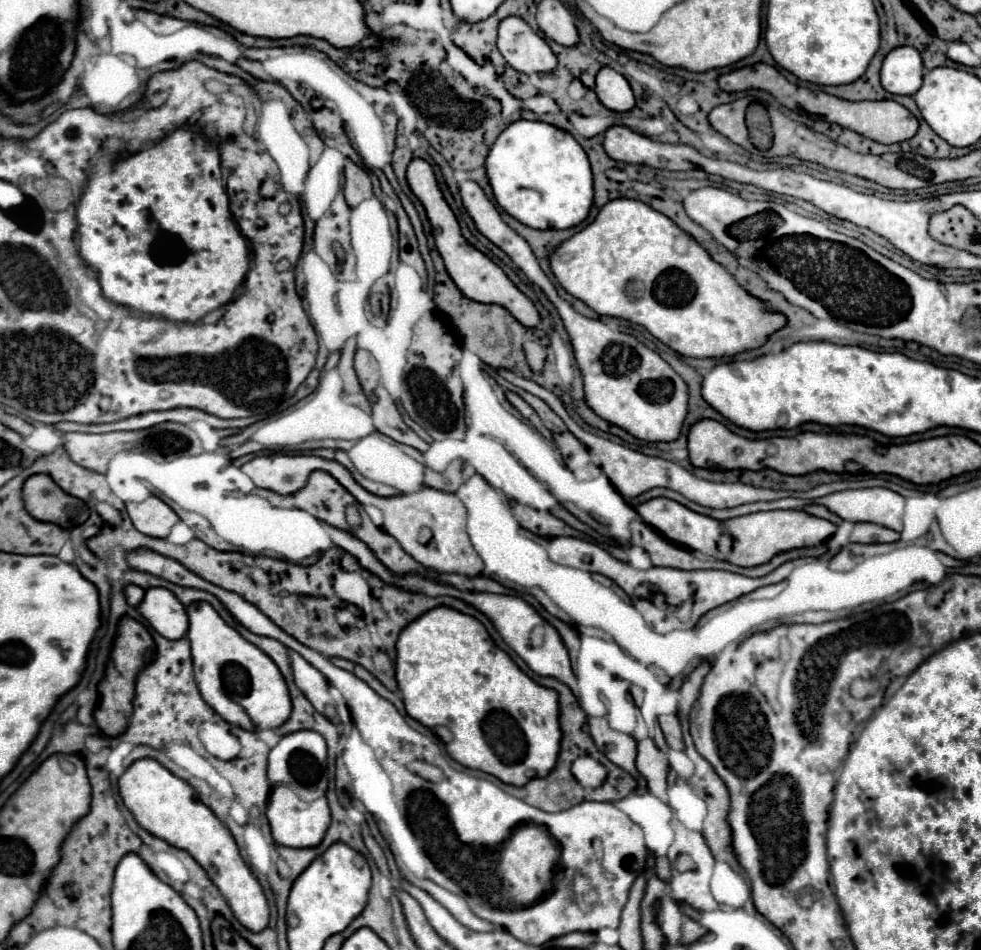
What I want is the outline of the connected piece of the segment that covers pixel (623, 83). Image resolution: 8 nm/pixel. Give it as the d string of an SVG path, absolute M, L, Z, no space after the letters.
M609 66L599 70L595 78L595 94L605 108L615 112L627 112L635 106L629 82Z

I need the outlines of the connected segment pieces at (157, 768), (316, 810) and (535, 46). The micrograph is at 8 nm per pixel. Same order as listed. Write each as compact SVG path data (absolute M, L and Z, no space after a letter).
M141 758L135 760L119 778L119 790L125 806L131 810L141 828L169 842L171 846L187 850L189 856L201 864L213 884L221 890L223 898L229 902L235 918L247 930L265 930L269 922L269 906L261 884L243 862L231 832L203 802L197 802L195 790L185 780L165 770L165 766L161 766L157 760Z
M299 730L287 734L269 752L267 778L271 782L271 798L267 806L267 820L271 826L273 840L289 848L313 848L317 846L331 822L331 812L325 798L315 798L313 802L301 800L293 790L293 782L307 788L327 788L327 744L321 734L313 730Z
M517 16L501 20L497 48L511 68L523 74L551 72L557 66L557 58L547 42L535 34L523 18Z

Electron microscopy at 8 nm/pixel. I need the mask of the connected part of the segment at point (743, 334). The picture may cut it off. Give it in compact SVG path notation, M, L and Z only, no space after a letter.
M617 198L607 202L589 226L561 242L551 252L549 266L565 292L583 300L599 316L613 316L641 324L657 340L683 356L735 356L743 350L759 348L771 332L785 326L783 314L765 310L757 298L747 294L735 278L721 264L713 262L709 254L671 218L665 218L665 214L639 200Z

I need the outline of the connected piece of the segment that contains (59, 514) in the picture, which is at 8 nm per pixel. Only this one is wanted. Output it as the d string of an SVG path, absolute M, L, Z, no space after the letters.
M35 474L25 482L23 500L33 518L53 522L65 530L77 528L89 518L87 504L65 494L47 474Z

